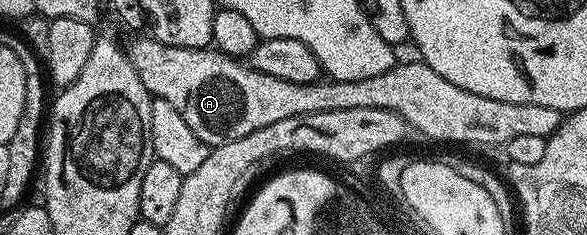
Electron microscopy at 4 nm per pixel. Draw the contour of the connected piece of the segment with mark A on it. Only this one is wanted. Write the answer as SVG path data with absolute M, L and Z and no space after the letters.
M153 38L129 45L128 55L140 82L155 100L169 102L188 122L192 134L208 146L217 146L244 138L252 130L264 130L283 118L303 116L324 110L379 108L392 110L406 120L422 136L430 140L447 140L450 144L498 144L505 146L512 138L546 138L564 119L552 106L532 106L528 102L496 102L496 98L480 98L452 86L448 78L440 78L432 66L395 63L394 67L363 80L319 79L312 84L284 82L251 68L249 63L231 58L217 50L181 48L161 44Z

